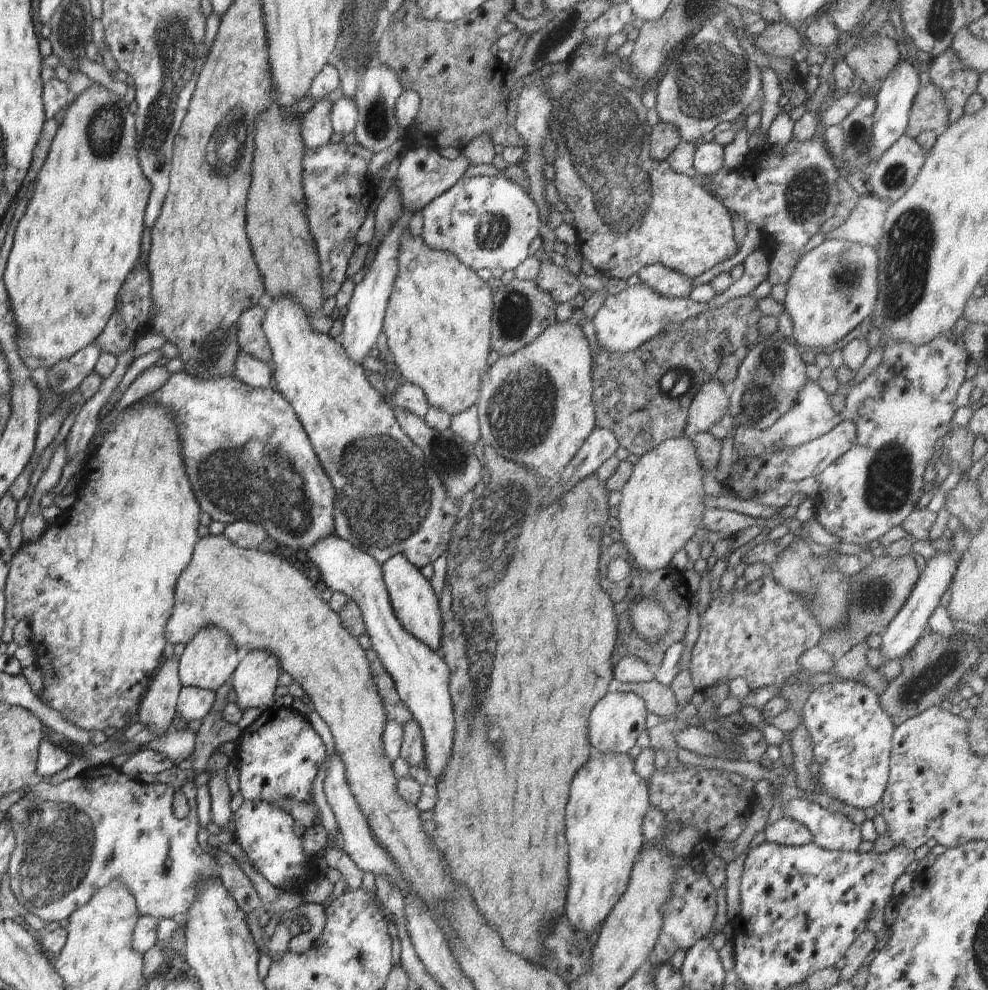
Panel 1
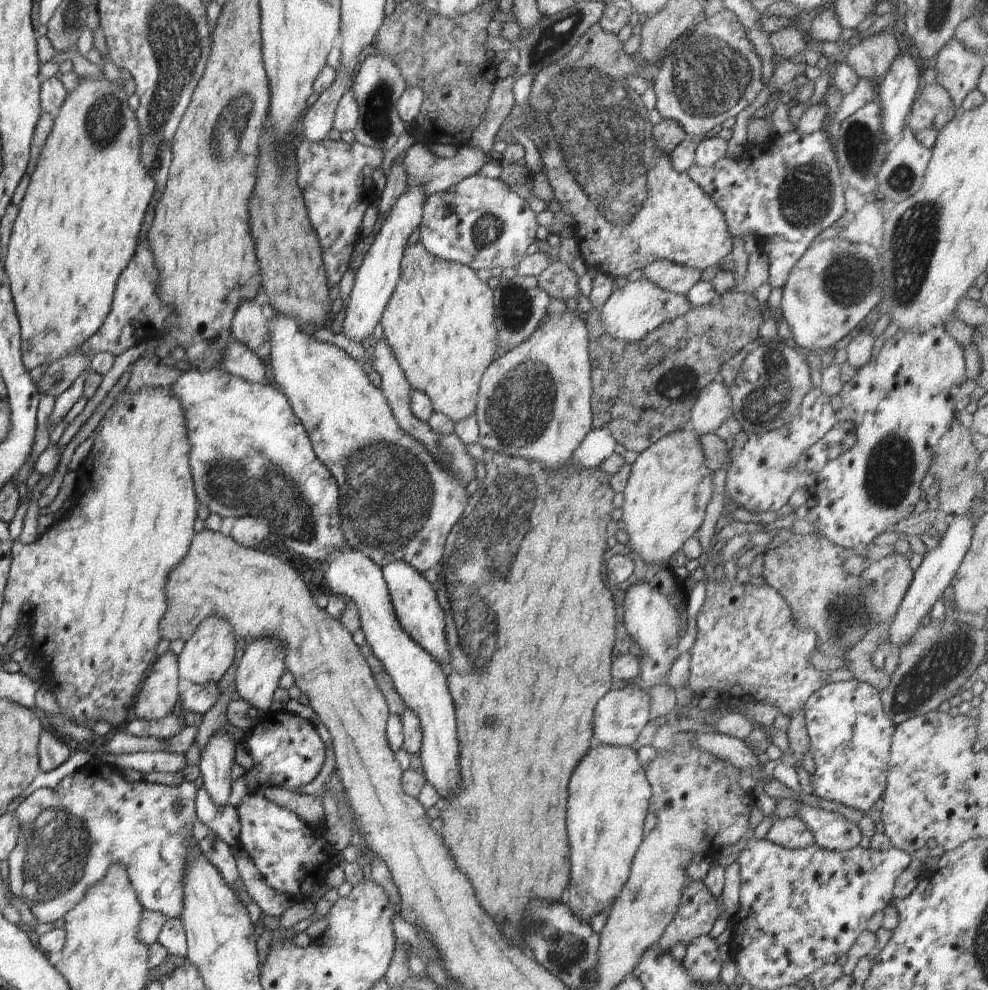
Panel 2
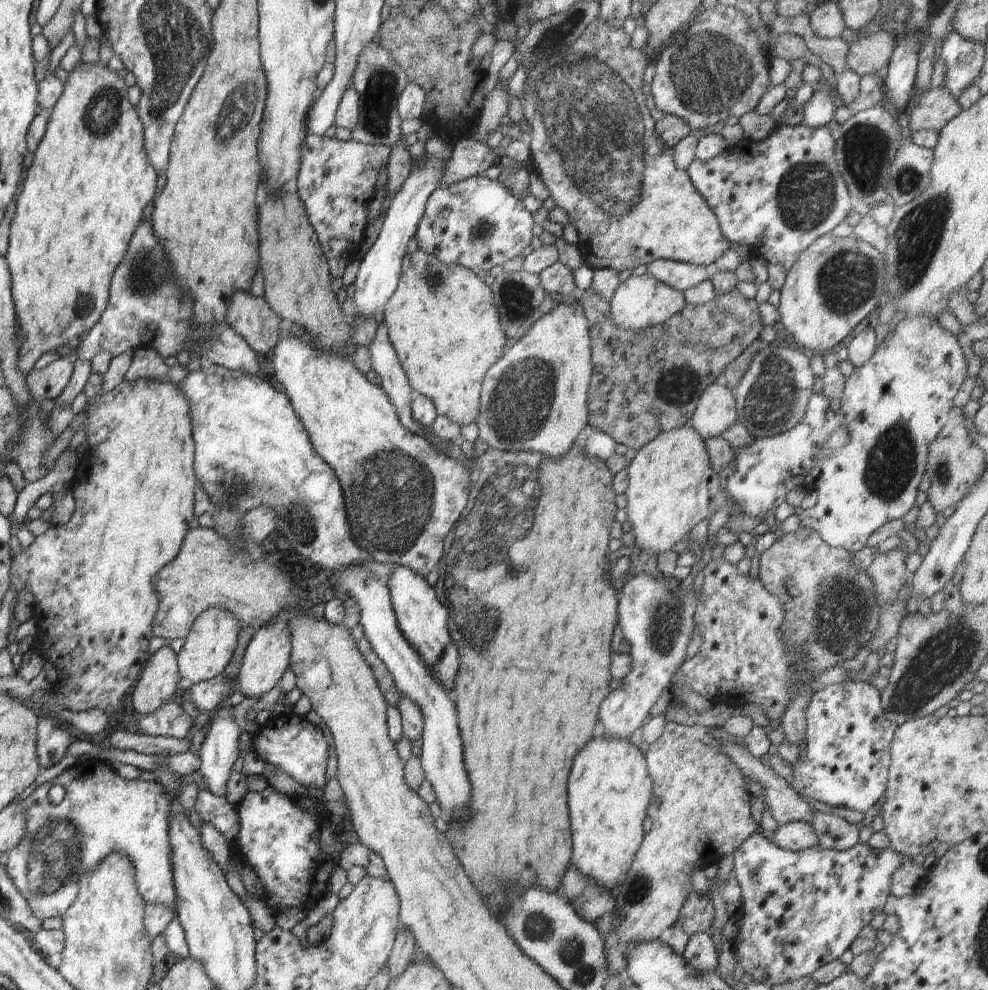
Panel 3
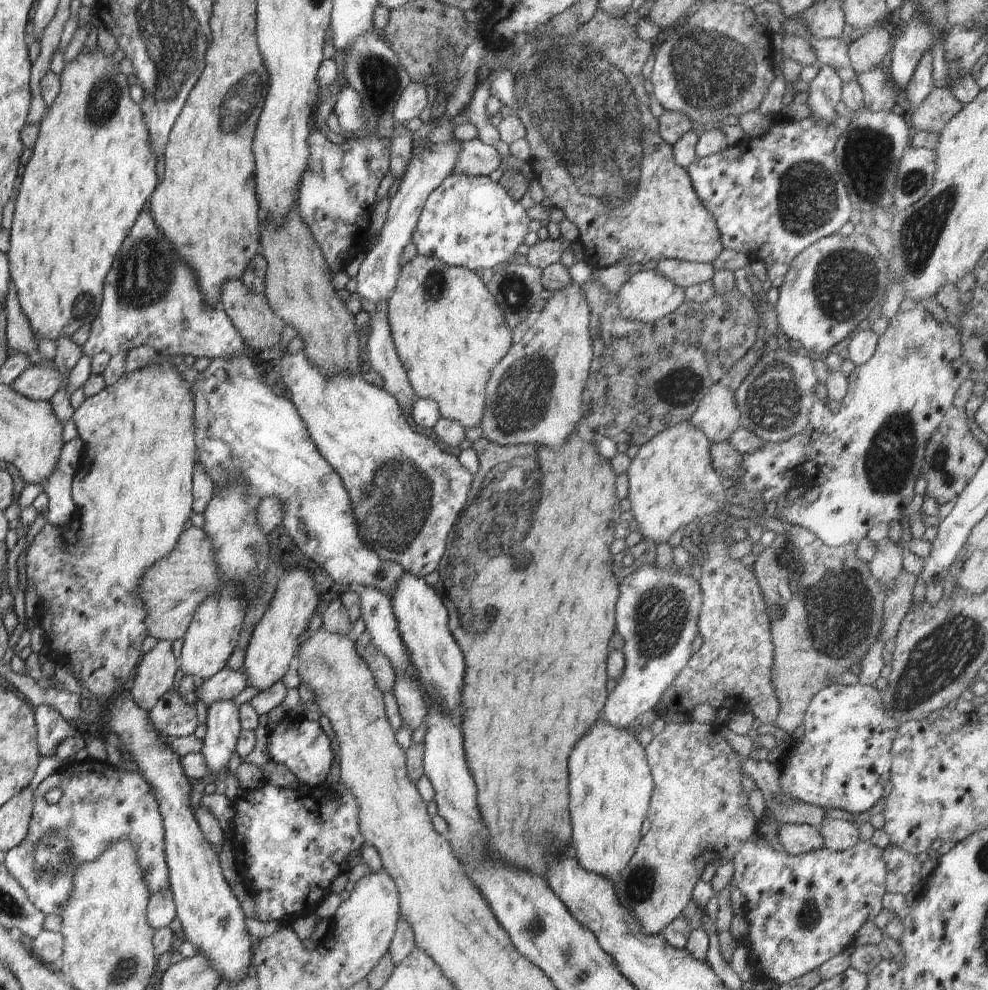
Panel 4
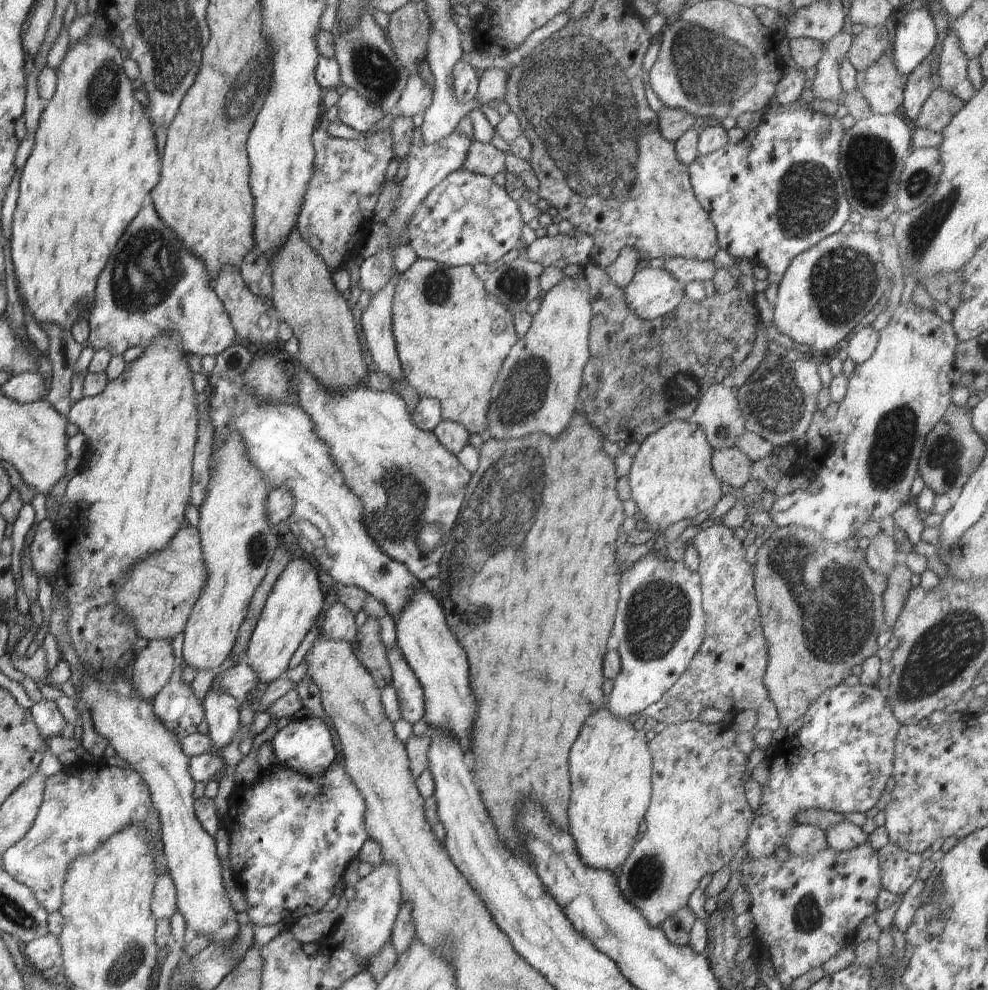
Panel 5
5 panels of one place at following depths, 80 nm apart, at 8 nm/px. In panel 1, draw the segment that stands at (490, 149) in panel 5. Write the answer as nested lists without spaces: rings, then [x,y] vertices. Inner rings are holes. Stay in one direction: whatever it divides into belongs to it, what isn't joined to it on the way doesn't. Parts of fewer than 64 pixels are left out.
[[[426,147],[404,149],[394,181],[394,185],[399,188],[404,208],[412,212],[420,211],[430,201],[450,190],[451,186],[464,178],[464,173],[470,168],[470,165],[472,165],[471,162],[464,154],[450,160],[442,157],[437,150]]]

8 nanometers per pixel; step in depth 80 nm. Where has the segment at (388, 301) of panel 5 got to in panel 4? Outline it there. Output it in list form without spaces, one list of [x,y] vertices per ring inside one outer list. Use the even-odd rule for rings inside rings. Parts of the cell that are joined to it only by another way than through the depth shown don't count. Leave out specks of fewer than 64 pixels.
[[[386,302],[370,307],[370,314],[366,350],[369,352],[371,368],[382,376],[385,384],[383,388],[400,403],[407,417],[416,394],[395,349],[387,317]]]

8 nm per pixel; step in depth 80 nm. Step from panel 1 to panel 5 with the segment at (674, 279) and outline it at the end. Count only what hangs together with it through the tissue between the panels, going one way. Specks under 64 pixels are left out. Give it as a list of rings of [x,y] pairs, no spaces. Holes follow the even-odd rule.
[[[684,257],[667,258],[664,269],[684,285],[692,281],[712,281],[717,271],[713,261],[699,261]]]

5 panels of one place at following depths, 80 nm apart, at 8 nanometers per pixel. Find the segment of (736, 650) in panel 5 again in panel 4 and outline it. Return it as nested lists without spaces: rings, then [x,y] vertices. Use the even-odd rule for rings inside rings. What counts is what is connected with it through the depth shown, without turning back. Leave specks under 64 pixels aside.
[[[711,533],[707,537],[695,535],[697,545],[705,543],[702,556],[703,563],[700,565],[701,576],[699,585],[702,591],[703,605],[698,617],[699,634],[704,639],[704,644],[698,652],[694,653],[686,666],[680,670],[675,681],[664,690],[656,704],[654,717],[661,719],[666,725],[672,724],[677,713],[689,716],[697,704],[710,704],[715,710],[722,708],[722,704],[728,704],[732,695],[739,695],[744,700],[738,700],[738,710],[752,710],[755,718],[763,724],[775,722],[779,713],[779,702],[771,685],[771,668],[773,665],[773,642],[770,634],[771,619],[765,611],[767,603],[764,602],[752,567],[745,567],[739,559],[728,555],[728,548],[734,540],[727,539],[722,535]]]

